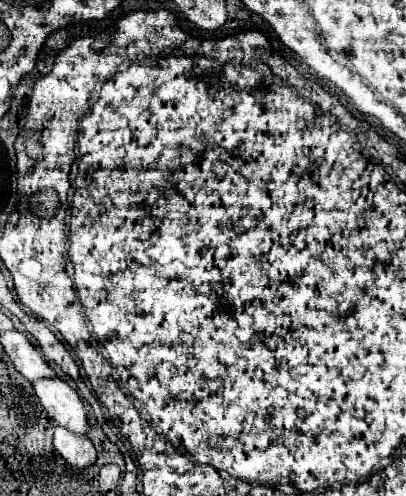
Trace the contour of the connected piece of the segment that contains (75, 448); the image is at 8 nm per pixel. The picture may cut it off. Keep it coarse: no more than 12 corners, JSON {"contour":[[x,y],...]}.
{"contour":[[55,428],[53,446],[75,468],[89,468],[97,450],[89,438]]}

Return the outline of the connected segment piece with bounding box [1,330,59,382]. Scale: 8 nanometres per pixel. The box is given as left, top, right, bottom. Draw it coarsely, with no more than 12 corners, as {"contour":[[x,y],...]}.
{"contour":[[17,330],[1,334],[7,356],[27,380],[59,378]]}

